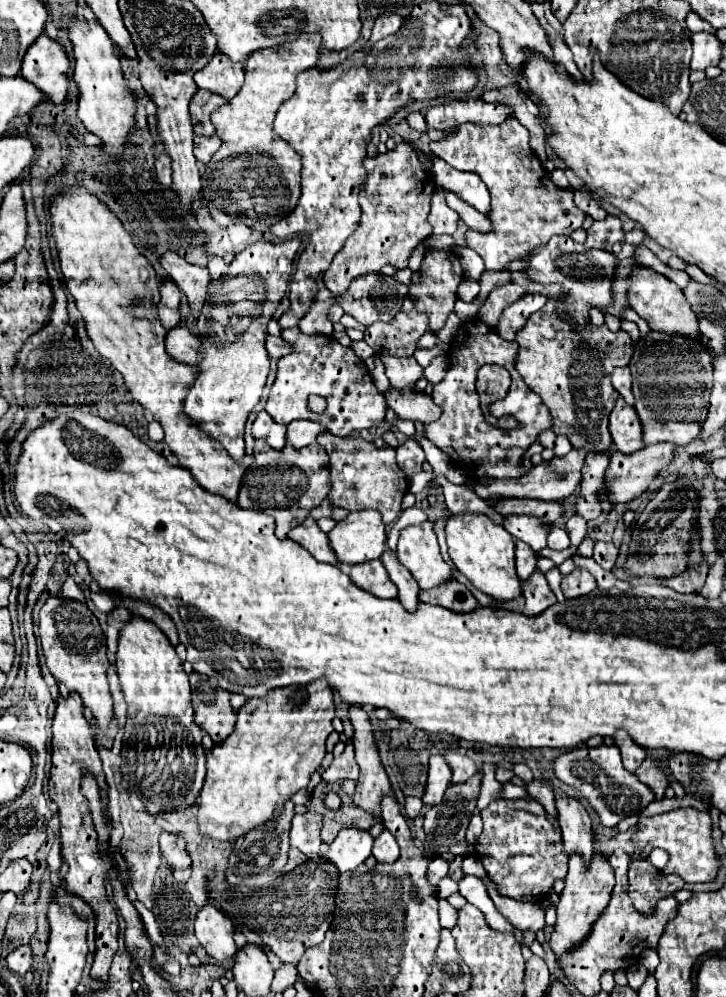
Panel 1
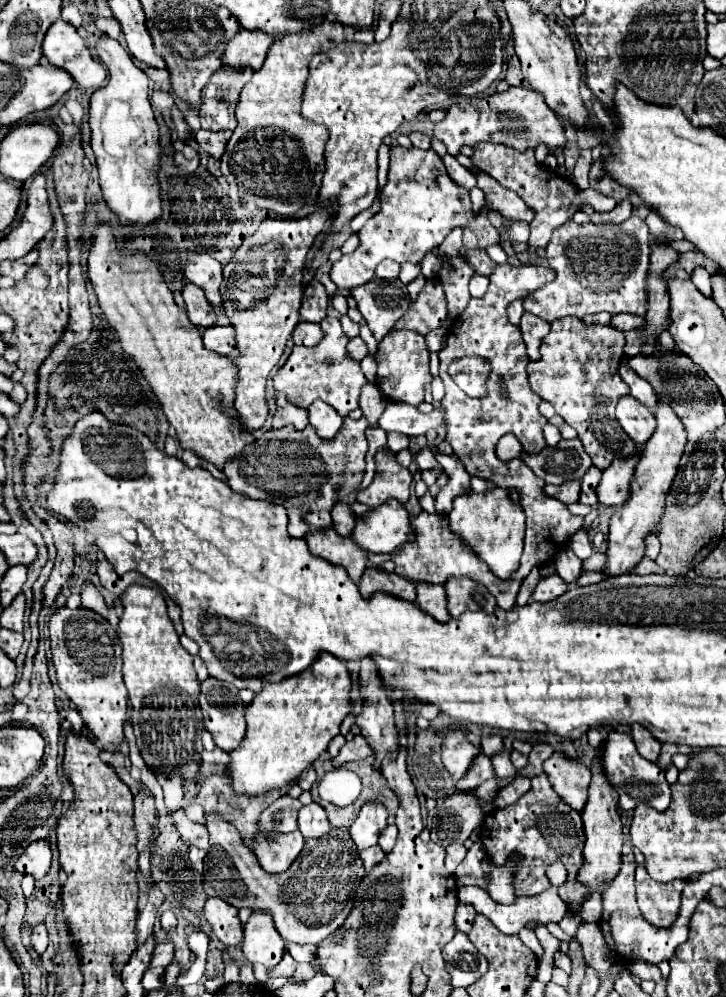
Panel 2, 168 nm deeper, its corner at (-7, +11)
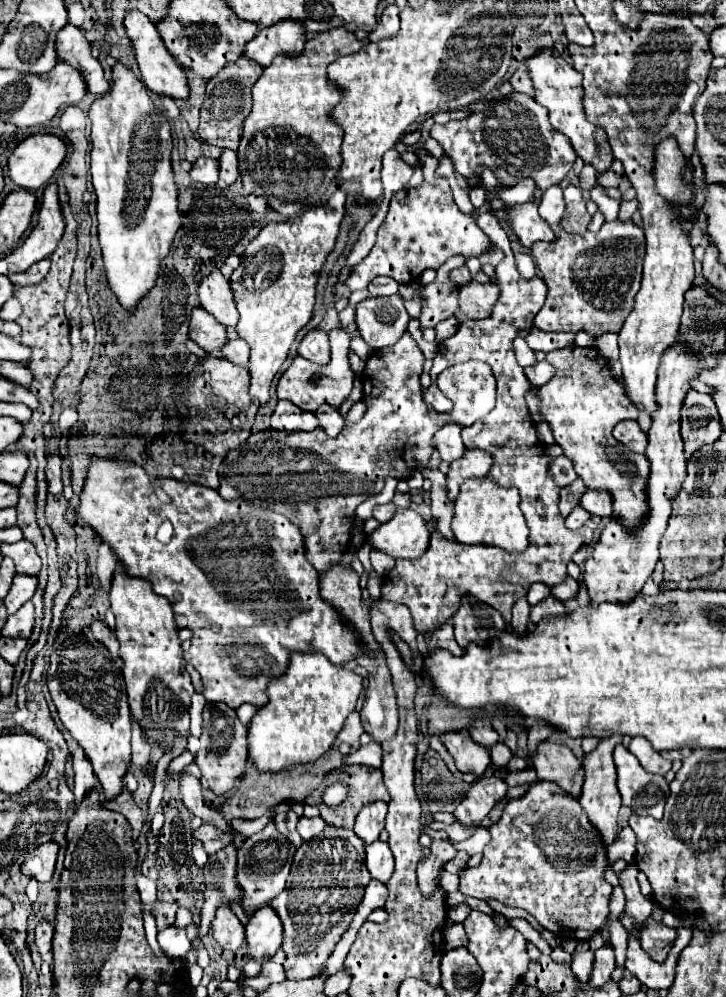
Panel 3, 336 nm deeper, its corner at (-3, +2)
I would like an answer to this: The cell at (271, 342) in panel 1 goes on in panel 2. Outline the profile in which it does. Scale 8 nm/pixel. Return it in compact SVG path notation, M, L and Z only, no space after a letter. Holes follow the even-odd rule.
M300 322L292 334L292 340L294 340L294 344L300 344L300 346L316 346L322 340L322 336L324 336L324 332L322 332L320 324Z

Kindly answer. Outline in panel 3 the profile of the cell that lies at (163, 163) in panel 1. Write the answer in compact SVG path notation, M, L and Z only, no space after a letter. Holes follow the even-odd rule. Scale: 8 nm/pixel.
M200 157L194 161L192 169L188 171L190 179L202 185L214 185L218 181L218 171L216 171L216 159L206 159Z

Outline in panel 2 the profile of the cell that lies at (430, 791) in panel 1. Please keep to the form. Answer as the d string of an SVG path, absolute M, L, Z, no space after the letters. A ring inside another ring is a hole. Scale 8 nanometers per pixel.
M454 728L446 734L442 742L442 762L446 770L452 774L454 782L458 782L468 766L472 766L476 754L480 754L480 748L476 748L468 738L462 728Z

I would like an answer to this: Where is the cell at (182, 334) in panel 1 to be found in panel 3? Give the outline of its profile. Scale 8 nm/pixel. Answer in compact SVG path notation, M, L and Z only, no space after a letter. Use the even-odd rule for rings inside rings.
M242 339L226 341L220 351L224 353L224 359L234 363L234 365L246 365L248 363L248 343L244 343Z

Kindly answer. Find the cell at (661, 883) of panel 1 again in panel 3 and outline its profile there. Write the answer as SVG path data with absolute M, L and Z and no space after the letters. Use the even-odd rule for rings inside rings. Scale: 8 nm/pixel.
M654 907L654 913L646 919L642 931L640 931L640 943L642 949L656 961L664 961L668 951L672 949L672 943L676 939L676 929L670 929L662 923L660 909Z

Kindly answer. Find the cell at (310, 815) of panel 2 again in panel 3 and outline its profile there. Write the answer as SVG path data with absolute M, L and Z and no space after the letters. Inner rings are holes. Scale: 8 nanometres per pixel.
M300 817L300 821L298 821L298 833L304 841L308 841L308 839L316 837L318 833L322 833L324 827L326 827L326 823L322 821L322 817L312 817L312 819Z

